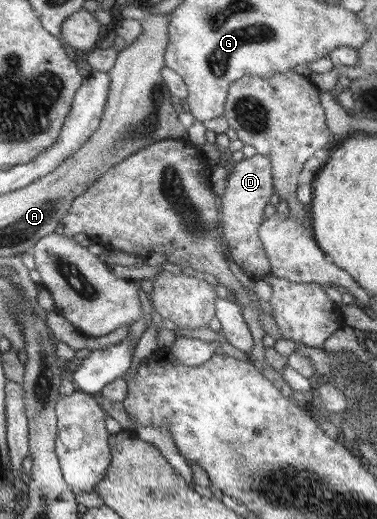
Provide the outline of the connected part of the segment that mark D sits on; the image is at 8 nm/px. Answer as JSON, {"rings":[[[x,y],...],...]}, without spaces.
{"rings":[[[256,153],[234,165],[230,174],[227,174],[224,193],[219,199],[222,234],[227,244],[227,254],[232,258],[231,262],[239,266],[254,281],[260,280],[271,268],[258,235],[258,228],[264,221],[263,208],[272,192],[272,180],[273,165],[270,159],[266,158],[266,155]]]}

